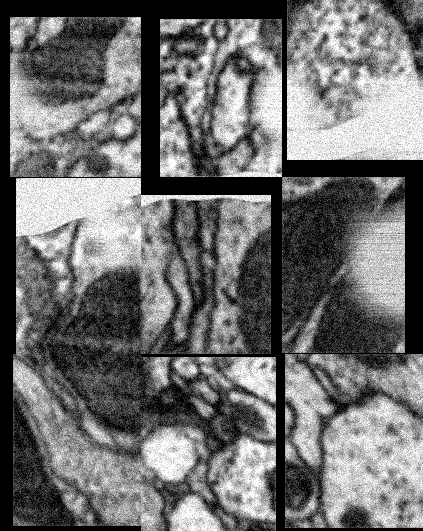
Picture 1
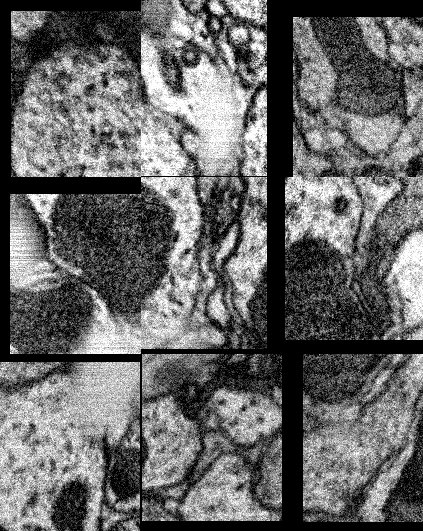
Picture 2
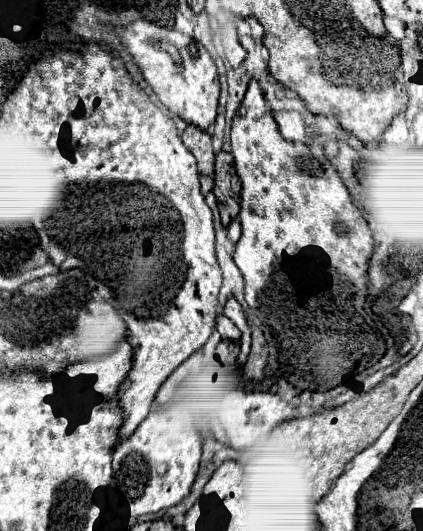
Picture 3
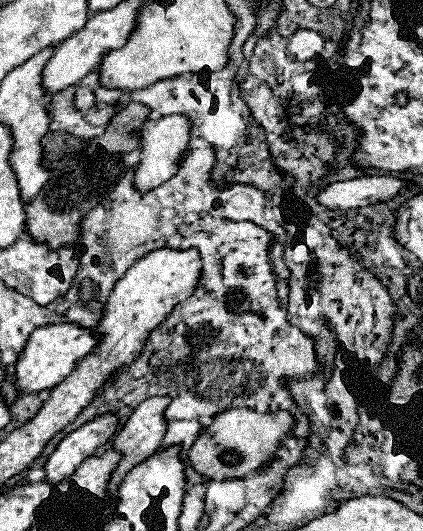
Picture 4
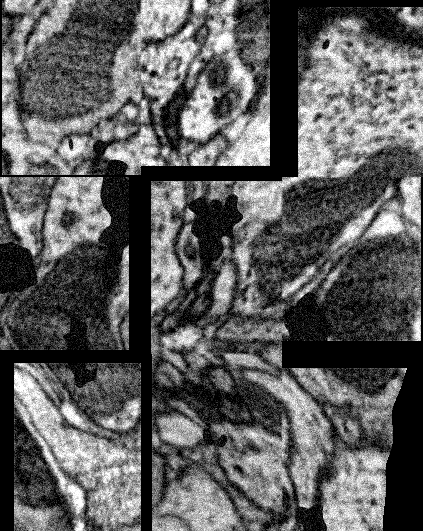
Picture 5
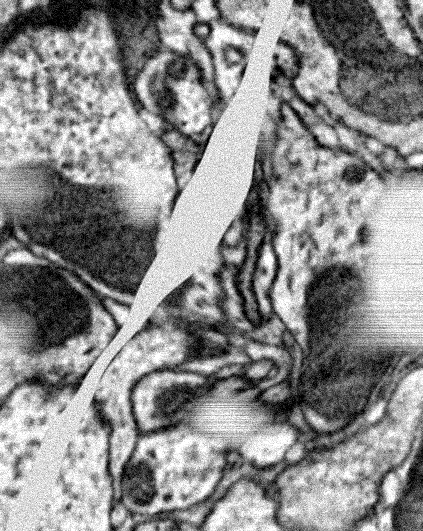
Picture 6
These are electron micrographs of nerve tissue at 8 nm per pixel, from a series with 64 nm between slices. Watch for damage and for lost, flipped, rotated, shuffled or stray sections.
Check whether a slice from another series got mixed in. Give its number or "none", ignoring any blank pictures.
4

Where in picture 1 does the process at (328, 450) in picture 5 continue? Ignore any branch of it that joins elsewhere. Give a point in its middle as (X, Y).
(297, 206)

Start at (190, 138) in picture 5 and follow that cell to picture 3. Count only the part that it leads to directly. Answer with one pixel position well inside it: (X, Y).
(192, 86)

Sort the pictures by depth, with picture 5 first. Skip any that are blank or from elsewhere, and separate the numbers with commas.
5, 6, 1, 2, 3

